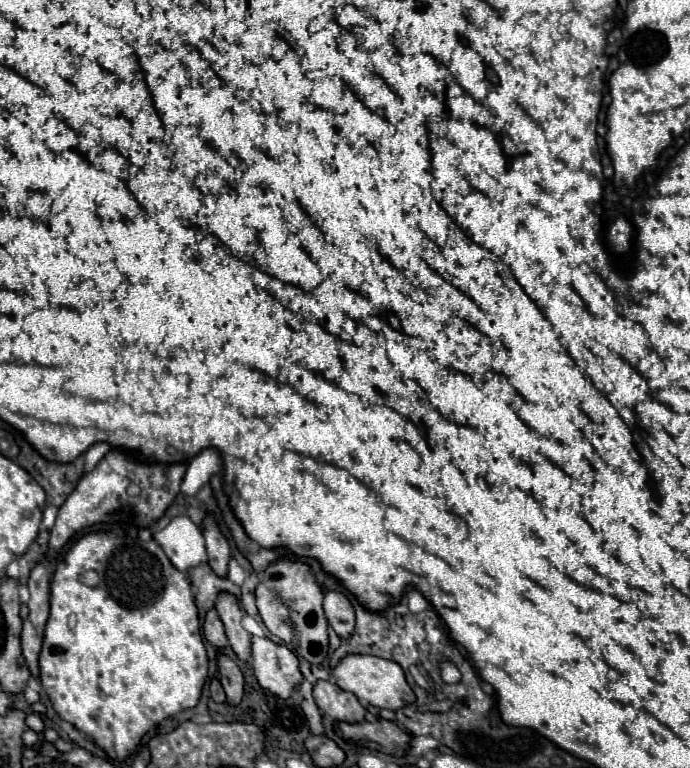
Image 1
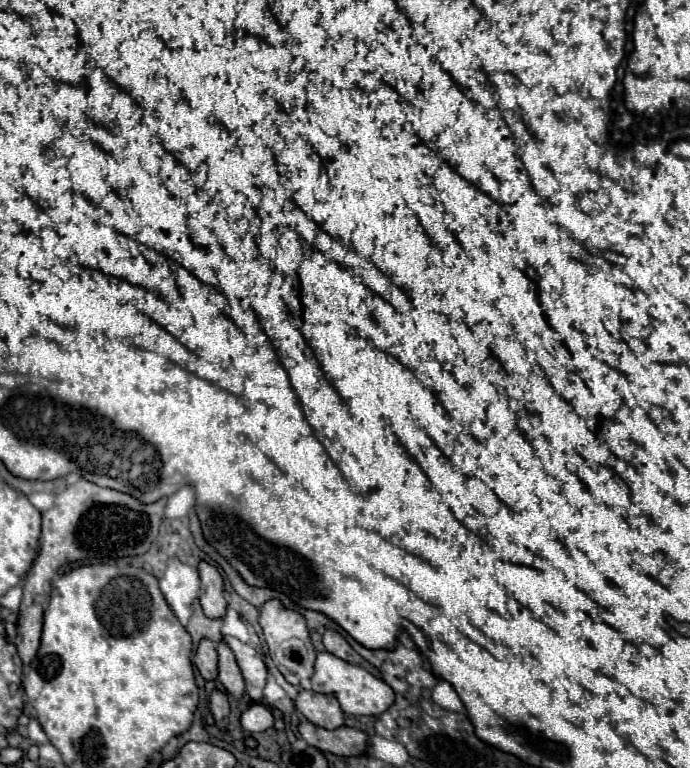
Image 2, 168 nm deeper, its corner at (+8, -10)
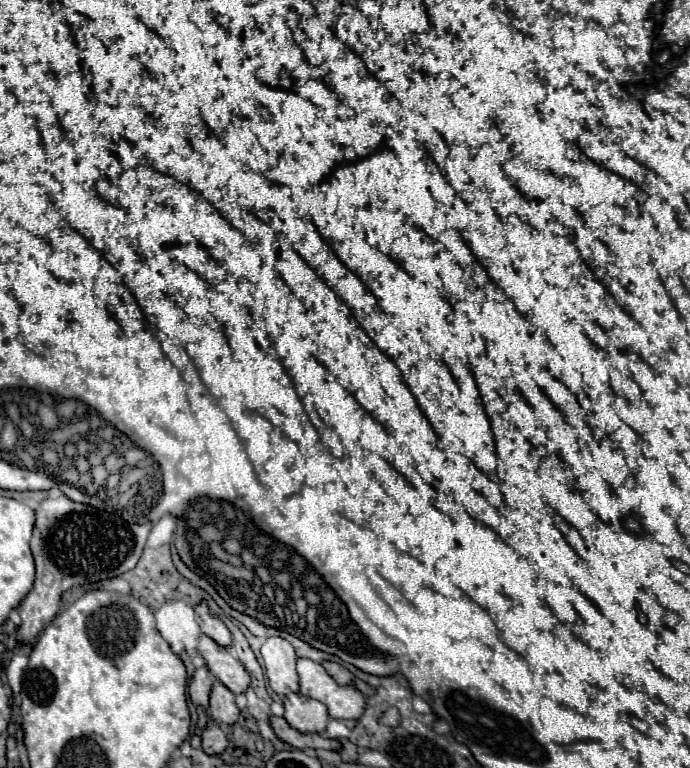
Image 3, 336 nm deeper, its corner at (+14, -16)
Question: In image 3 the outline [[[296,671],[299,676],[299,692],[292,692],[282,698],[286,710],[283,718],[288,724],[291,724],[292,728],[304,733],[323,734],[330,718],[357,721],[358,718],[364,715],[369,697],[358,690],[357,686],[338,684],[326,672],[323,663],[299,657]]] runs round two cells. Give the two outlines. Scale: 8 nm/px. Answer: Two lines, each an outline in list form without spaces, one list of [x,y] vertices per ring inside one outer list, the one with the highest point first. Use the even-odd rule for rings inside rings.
[[[299,657],[296,671],[299,676],[299,693],[324,703],[331,718],[357,721],[364,715],[369,697],[357,686],[338,684],[326,672],[323,663]]]
[[[292,692],[282,698],[286,710],[283,718],[292,728],[304,733],[323,734],[330,720],[328,708],[324,703]]]

